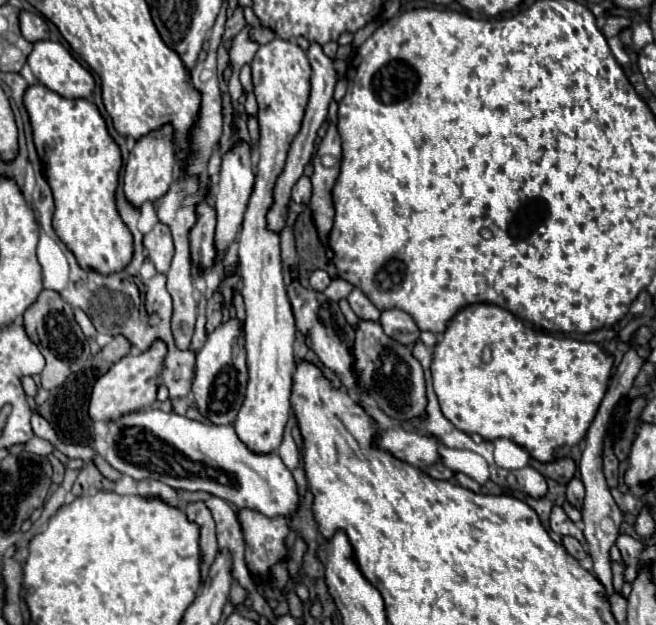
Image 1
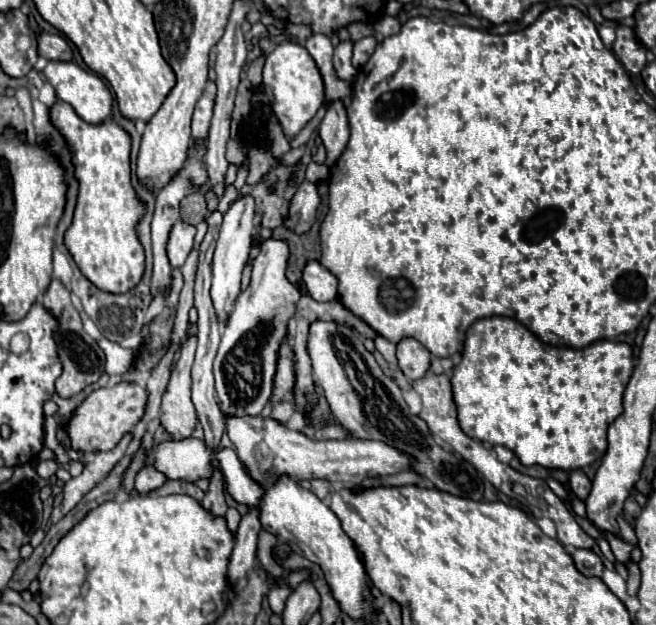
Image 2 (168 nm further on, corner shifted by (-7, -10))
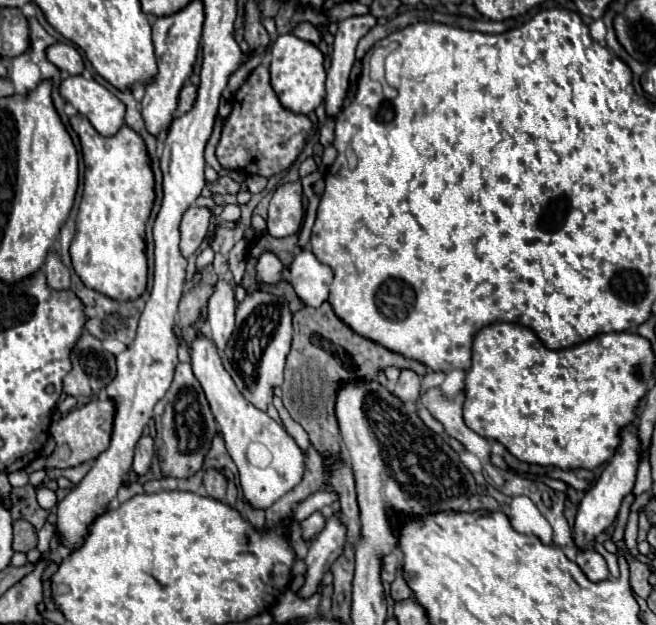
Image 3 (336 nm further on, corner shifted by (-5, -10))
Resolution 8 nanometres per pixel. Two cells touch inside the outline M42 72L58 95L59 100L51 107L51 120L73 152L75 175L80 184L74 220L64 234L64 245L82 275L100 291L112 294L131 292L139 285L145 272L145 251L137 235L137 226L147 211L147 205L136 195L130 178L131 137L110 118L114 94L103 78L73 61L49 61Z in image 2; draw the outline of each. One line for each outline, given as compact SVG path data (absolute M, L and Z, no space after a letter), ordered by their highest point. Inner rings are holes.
M49 61L42 72L45 80L56 90L59 100L71 105L81 119L91 125L99 125L110 118L115 101L114 94L99 75L86 67L82 69L73 61Z
M61 100L51 107L51 120L73 152L75 175L80 184L74 220L64 234L64 245L82 275L100 291L112 294L131 292L139 285L145 272L145 251L137 235L137 226L147 211L147 205L142 203L136 195L130 178L131 137L123 127L117 124L117 121L111 118L99 125L91 125L81 119L71 105Z

